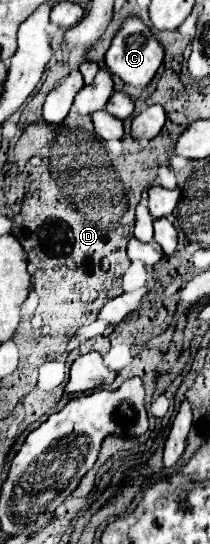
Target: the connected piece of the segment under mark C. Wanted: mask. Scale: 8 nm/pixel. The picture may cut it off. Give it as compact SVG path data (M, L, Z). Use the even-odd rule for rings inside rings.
M130 16L124 20L124 24L120 26L120 30L114 34L112 46L106 52L106 64L108 70L116 76L120 76L126 84L136 86L136 88L144 88L150 84L150 80L154 78L156 70L160 68L164 60L164 48L162 44L156 40L156 36L150 32L150 28L146 28L142 24L140 18Z

